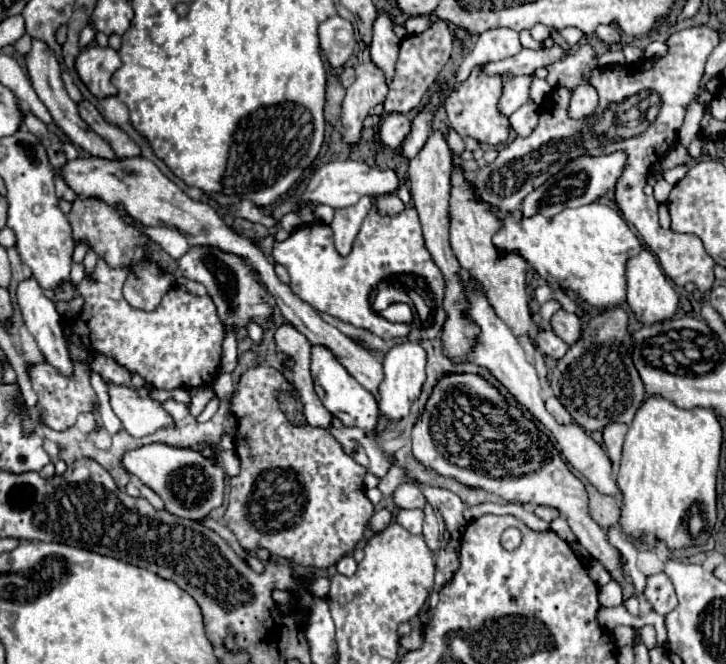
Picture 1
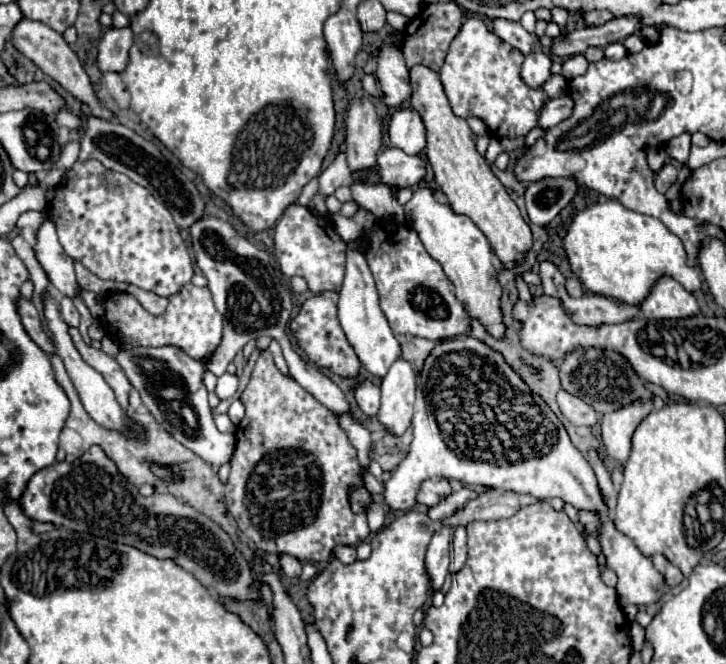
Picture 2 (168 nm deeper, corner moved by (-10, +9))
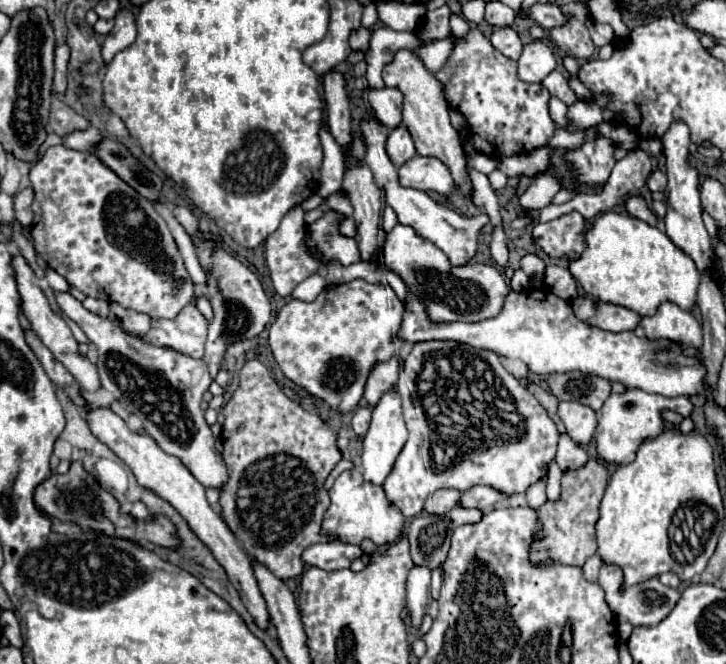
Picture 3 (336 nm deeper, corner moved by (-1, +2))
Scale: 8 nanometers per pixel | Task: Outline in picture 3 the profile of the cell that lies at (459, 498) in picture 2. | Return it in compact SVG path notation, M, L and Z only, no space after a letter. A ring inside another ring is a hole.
M475 485L469 491L463 491L461 505L463 507L475 507L475 509L487 511L497 501L503 501L503 499L507 499L507 495L503 491L497 491L497 489L489 487L489 485Z

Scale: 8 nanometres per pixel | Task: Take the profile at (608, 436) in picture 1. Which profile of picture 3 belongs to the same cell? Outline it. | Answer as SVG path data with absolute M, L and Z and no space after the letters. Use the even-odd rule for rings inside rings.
M625 389L623 393L611 393L609 399L603 403L603 407L597 411L597 429L595 429L595 443L597 443L597 453L605 463L631 463L635 459L635 453L639 445L647 439L655 439L663 429L665 421L661 413L669 409L679 415L691 415L693 403L689 397L663 397L663 395L651 395L641 389Z

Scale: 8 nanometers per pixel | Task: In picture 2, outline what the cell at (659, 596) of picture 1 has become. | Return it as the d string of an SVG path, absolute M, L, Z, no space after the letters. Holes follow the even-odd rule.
M668 562L668 564L666 564L666 572L664 572L664 582L666 582L670 588L674 588L674 586L682 584L682 580L684 580L684 576L682 576L680 568Z

